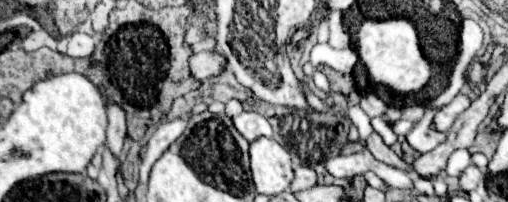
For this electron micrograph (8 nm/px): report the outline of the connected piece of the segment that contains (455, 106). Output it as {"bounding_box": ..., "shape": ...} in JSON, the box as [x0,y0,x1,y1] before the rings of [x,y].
{"bounding_box":[434,94,470,132],"shape":[[[458,94],[448,106],[444,106],[436,116],[434,116],[434,126],[436,130],[442,130],[442,132],[448,132],[450,126],[454,124],[454,120],[470,106],[470,98],[466,94]]]}

